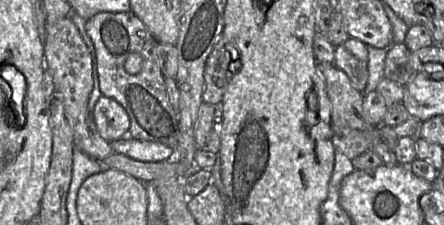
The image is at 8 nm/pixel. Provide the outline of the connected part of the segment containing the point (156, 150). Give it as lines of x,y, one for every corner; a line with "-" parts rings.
124,137
111,142
114,153
124,154
142,162
161,162
173,158
174,149
159,142

